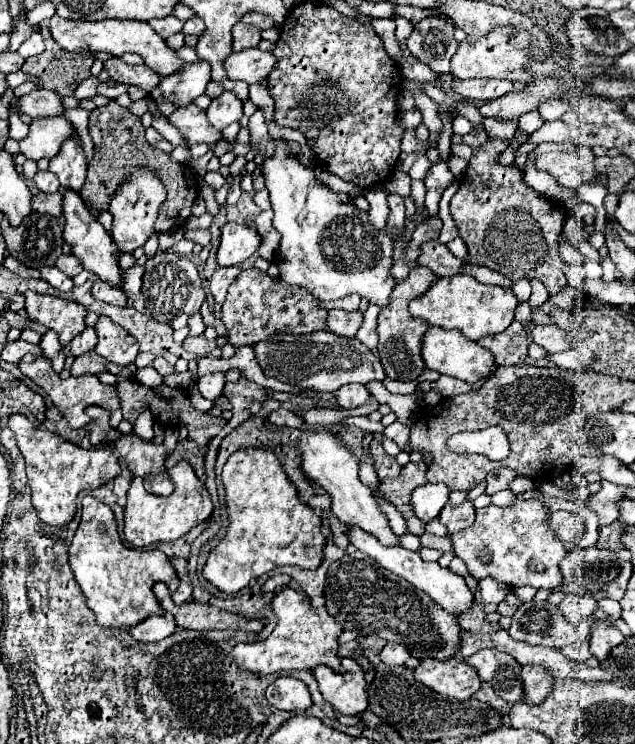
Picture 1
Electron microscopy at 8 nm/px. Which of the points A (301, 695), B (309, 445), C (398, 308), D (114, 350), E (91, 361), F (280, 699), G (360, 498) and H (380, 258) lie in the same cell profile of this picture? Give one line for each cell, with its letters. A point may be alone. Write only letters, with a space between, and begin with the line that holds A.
A F
B G
C
D
E
H

